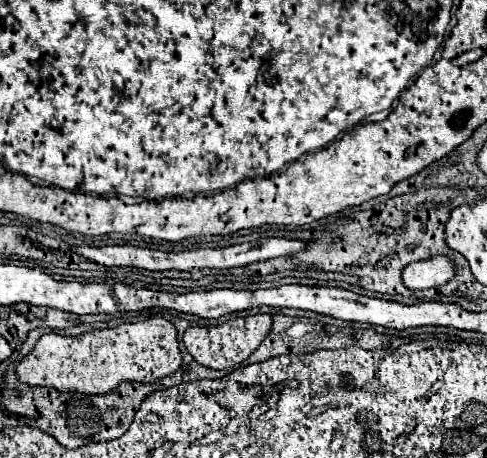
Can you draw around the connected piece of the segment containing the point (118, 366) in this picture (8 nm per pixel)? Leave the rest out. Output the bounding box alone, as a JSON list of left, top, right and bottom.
[16,318,182,394]

